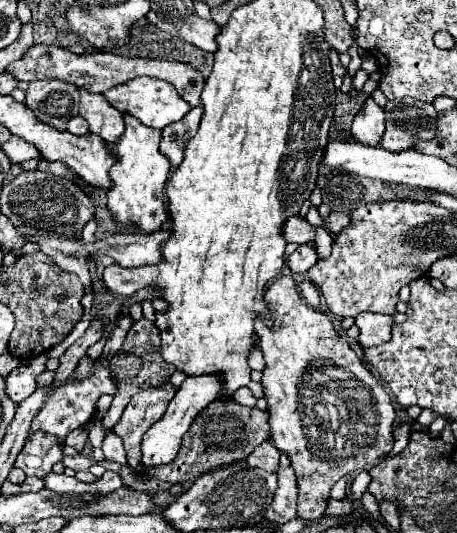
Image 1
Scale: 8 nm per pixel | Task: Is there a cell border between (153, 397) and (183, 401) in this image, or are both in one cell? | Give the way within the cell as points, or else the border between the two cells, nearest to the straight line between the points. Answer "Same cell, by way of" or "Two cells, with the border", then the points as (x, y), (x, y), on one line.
Two cells, with the border (144, 469), (141, 461), (143, 435), (165, 415), (165, 411), (167, 411), (169, 403), (175, 396), (178, 388)

